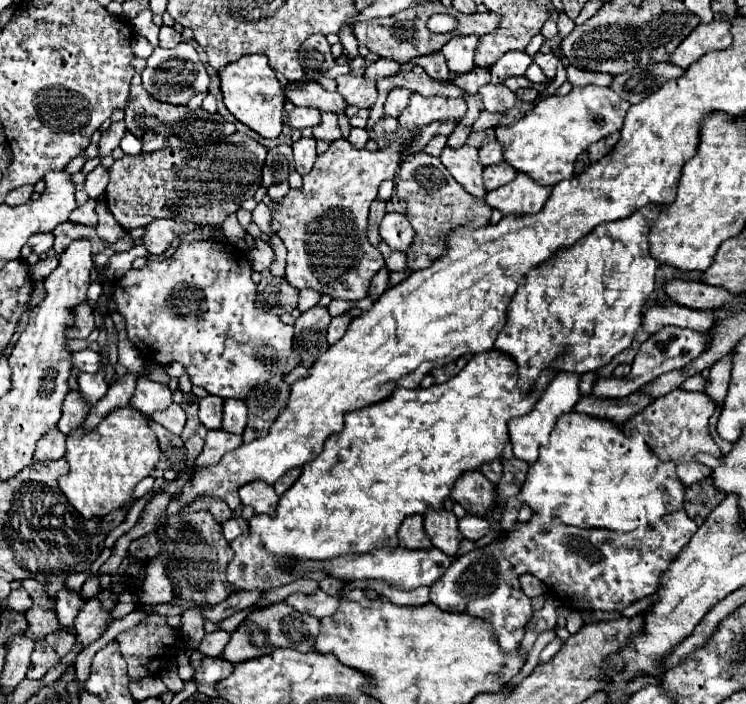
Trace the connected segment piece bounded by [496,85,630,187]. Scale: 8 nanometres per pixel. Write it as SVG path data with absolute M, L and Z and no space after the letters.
M572 87L564 97L552 95L536 103L522 119L496 127L496 141L502 145L504 161L518 173L532 177L542 187L552 187L564 179L572 179L574 163L590 143L604 139L622 129L630 103L624 103L608 87Z

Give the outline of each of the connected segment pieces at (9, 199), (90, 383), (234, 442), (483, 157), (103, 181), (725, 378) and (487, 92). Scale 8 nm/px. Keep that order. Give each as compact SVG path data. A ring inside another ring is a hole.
M32 185L18 187L18 189L14 189L14 191L10 191L10 193L6 195L6 201L4 201L4 203L6 203L6 205L22 205L22 203L26 203L26 201L30 199L32 191L34 191Z
M102 363L100 373L96 373L96 375L80 373L78 383L80 383L80 393L82 393L82 397L84 397L90 405L94 405L98 399L102 399L102 397L106 395L106 389L108 389L108 385L106 385L106 381L104 381L104 363Z
M222 429L216 431L208 431L206 439L204 439L204 449L196 459L198 467L210 467L216 465L220 461L220 457L236 447L242 445L242 437L240 435L228 435Z
M494 141L482 145L480 151L478 151L478 159L480 159L480 165L482 165L482 167L490 167L490 165L494 165L494 163L500 163L500 161L502 161L500 145L494 143Z
M98 165L92 173L88 173L86 183L84 183L84 191L86 191L92 199L96 199L96 197L104 195L108 181L110 181L108 169L106 169L106 167L102 167L102 165Z
M726 355L724 359L716 361L716 365L712 365L710 379L708 379L708 385L706 385L704 393L716 405L722 405L724 397L726 397L726 391L728 391L728 381L730 381L730 355Z
M504 83L484 85L484 87L480 87L478 93L484 101L486 111L508 111L516 105L516 93L510 91Z

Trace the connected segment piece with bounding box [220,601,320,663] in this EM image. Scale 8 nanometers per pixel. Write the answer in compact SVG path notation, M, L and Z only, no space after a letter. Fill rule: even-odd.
M274 603L270 607L264 609L256 609L252 611L236 629L236 633L232 633L228 645L222 651L222 659L230 661L230 663L242 663L246 659L258 657L258 655L268 655L278 647L292 647L300 653L308 653L314 647L314 637L320 633L320 625L316 617L298 613L296 609L292 609L290 605L282 603Z

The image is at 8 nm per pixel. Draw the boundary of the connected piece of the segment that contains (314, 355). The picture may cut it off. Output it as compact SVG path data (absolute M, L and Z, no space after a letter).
M314 305L312 309L304 311L296 323L296 335L294 335L294 347L296 353L302 357L302 365L312 365L320 355L326 353L326 331L332 317L326 307Z

